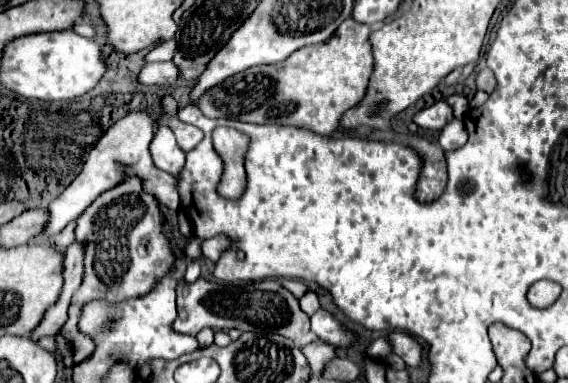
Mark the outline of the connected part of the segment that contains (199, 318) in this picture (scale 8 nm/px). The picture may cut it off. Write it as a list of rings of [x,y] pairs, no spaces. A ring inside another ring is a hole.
[[[182,279],[180,287],[176,287],[176,305],[178,319],[174,323],[176,331],[186,335],[196,335],[204,327],[216,329],[240,329],[240,331],[264,331],[278,333],[282,337],[292,339],[298,347],[320,341],[316,333],[310,329],[310,317],[300,309],[298,299],[286,291],[278,281],[266,279],[250,285],[222,285],[206,279],[196,279],[194,283],[186,283]]]

